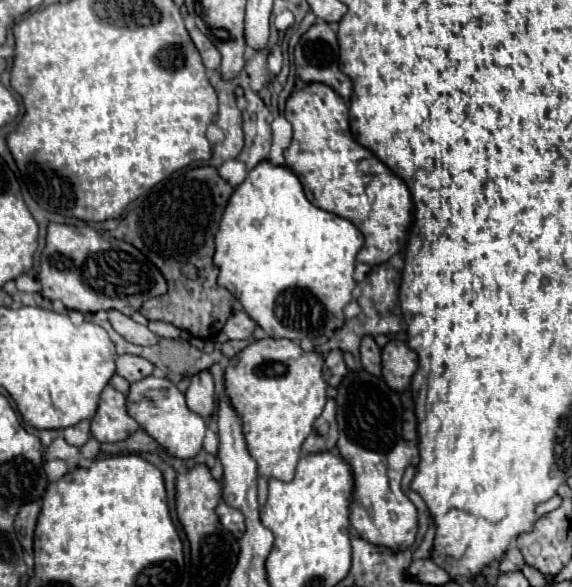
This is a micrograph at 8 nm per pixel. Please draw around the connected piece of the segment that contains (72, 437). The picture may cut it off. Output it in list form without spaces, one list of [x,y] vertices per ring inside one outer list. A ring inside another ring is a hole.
[[[82,420],[80,424],[64,428],[64,440],[72,446],[82,446],[88,442],[88,438],[90,438],[90,422],[88,420]]]

